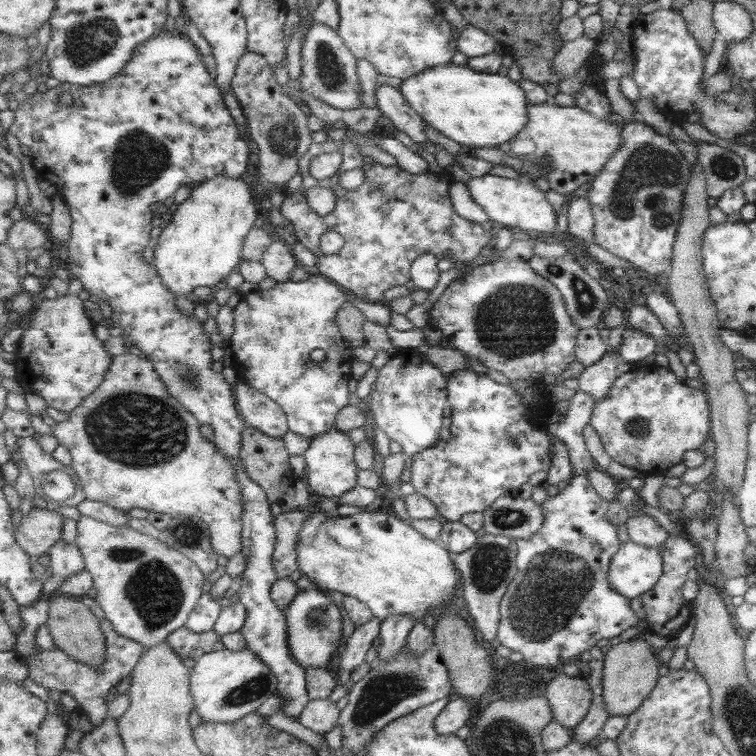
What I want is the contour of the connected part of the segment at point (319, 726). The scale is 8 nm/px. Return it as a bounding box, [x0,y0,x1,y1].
[299,697,340,735]

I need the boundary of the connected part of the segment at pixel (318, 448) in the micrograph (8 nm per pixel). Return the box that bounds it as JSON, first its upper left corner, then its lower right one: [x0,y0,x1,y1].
[304,429,361,499]

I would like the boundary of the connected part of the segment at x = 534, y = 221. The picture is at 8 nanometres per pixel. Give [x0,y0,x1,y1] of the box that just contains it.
[467,173,559,234]

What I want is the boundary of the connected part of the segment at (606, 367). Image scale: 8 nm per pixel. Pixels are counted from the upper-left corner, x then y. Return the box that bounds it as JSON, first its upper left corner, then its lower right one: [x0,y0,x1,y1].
[578,347,619,400]

